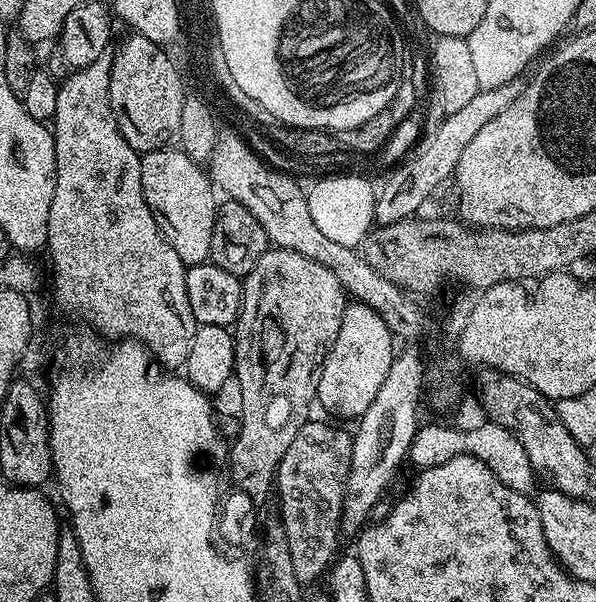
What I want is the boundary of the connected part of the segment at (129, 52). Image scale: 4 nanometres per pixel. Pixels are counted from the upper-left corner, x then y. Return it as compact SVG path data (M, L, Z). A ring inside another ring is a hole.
M136 32L130 33L129 36L130 38L113 54L109 95L111 112L115 112L115 124L119 124L119 132L123 132L123 140L127 140L127 144L131 144L131 148L135 148L138 152L168 150L180 136L183 113L181 94L185 89L182 71L164 54L165 50L160 45L152 43Z

